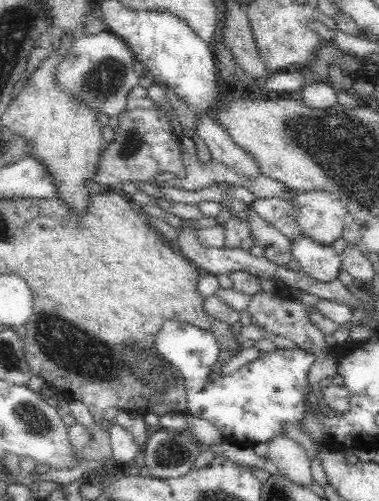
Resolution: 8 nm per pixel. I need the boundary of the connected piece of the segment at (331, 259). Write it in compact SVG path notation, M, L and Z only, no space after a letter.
M304 233L298 238L290 239L290 249L304 274L324 282L332 281L338 275L340 256L330 245L314 241Z

